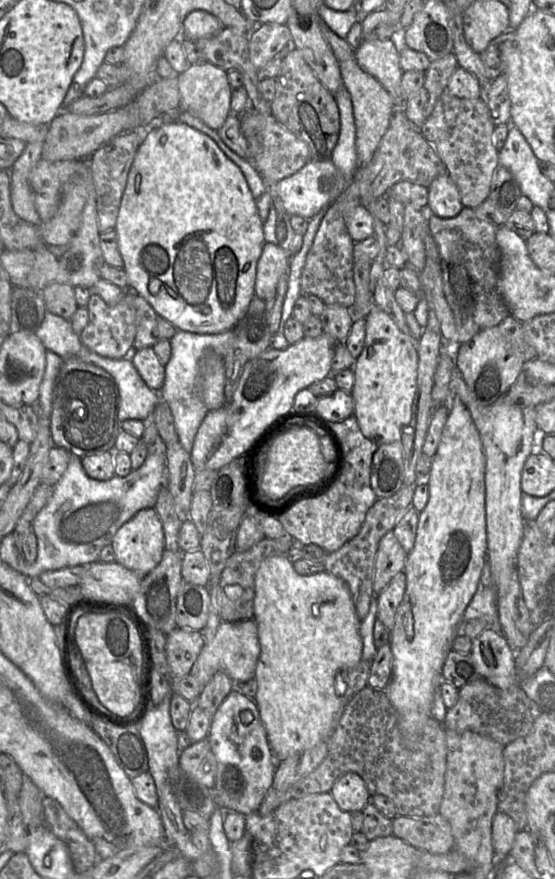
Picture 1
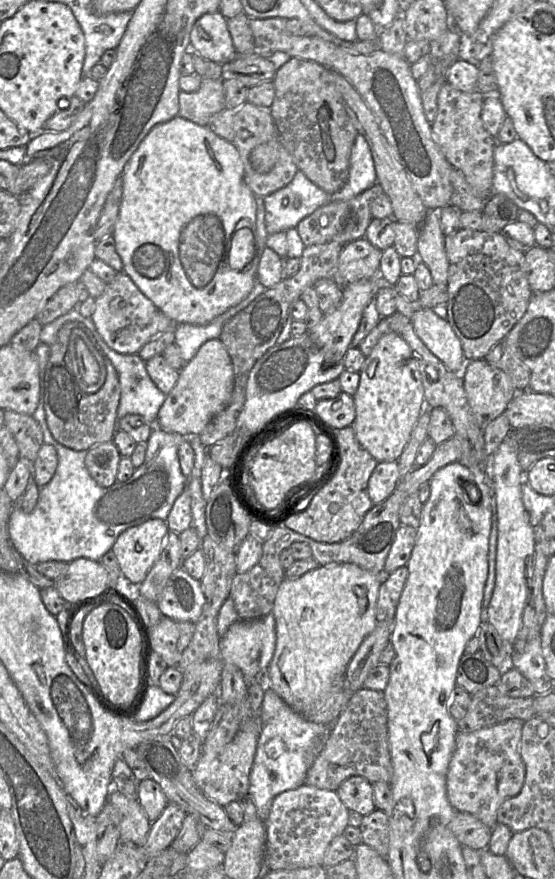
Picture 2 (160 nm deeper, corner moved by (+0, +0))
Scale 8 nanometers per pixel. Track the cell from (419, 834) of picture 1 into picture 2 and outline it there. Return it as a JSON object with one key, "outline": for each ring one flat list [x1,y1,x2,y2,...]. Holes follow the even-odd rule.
{"outline":[[456,811,449,828,462,846,478,851,489,846,492,829,469,813]]}

